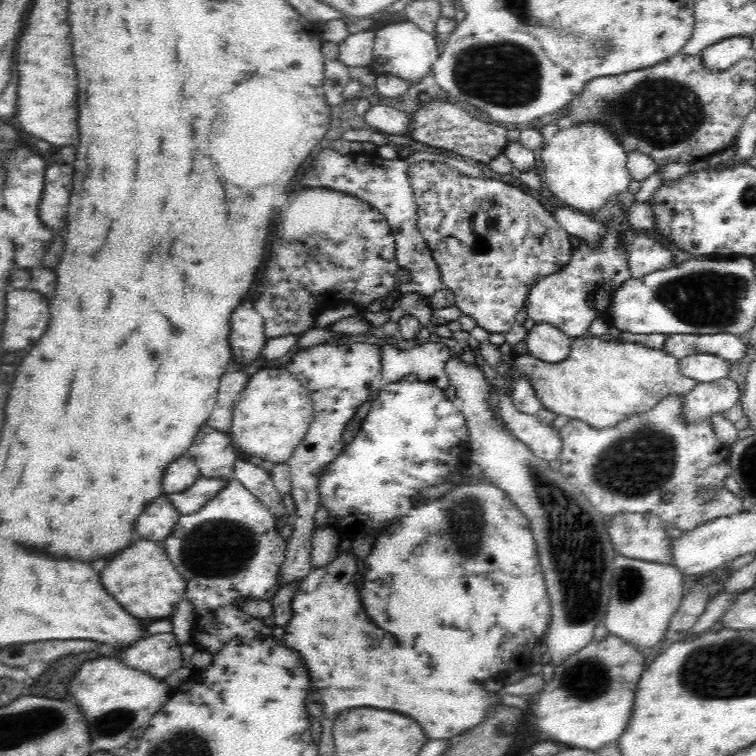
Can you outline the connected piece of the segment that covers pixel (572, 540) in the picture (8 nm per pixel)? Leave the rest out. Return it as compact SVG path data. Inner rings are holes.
M450 356L444 368L450 384L455 386L456 401L468 425L468 458L475 464L475 470L483 472L488 482L500 487L528 517L534 538L538 540L536 546L542 568L546 570L544 580L552 602L552 624L544 634L544 644L551 654L551 663L554 666L559 665L568 655L579 651L592 640L594 628L598 624L603 624L608 610L616 550L613 549L609 534L606 532L607 527L604 528L604 518L576 486L568 483L560 472L550 469L549 461L538 458L528 446L512 435L499 415L496 420L496 415L490 411L490 405L486 401L493 387L486 381L484 373L475 363L468 365L460 357ZM552 530L556 532L556 542L548 540L552 538ZM572 590L578 592L582 598L572 598Z

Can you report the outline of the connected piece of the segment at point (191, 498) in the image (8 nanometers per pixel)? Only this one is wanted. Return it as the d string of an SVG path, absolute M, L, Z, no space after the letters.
M202 477L179 493L165 493L165 497L173 503L181 514L192 514L200 510L211 498L227 485L227 479Z

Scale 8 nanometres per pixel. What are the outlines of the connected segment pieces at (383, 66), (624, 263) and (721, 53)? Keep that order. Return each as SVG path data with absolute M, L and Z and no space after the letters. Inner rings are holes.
M412 21L390 23L375 32L372 62L369 69L375 75L393 74L416 86L425 78L430 78L432 65L439 57L434 35L422 30Z
M612 228L598 248L580 242L579 249L573 250L571 260L564 269L540 279L528 291L524 303L528 317L536 323L553 324L573 339L589 336L590 324L596 318L607 318L607 306L615 290L632 278L628 269L628 254L620 241L620 234Z
M734 36L707 46L700 55L706 70L720 72L730 68L734 62L746 58L749 50L752 50L752 37Z

